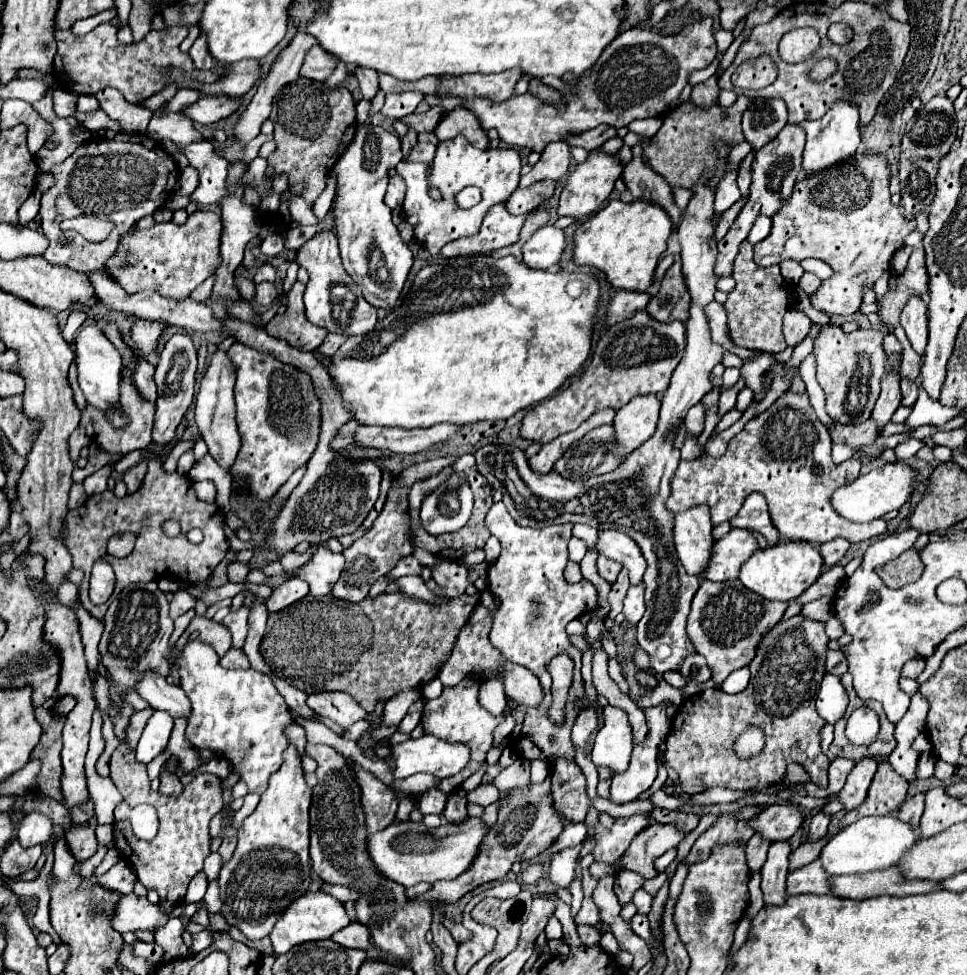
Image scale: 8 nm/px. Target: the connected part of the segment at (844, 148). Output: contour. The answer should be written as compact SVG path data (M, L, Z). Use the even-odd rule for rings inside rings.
M837 100L833 106L827 110L823 118L814 121L803 121L801 124L807 132L807 144L803 152L803 168L807 174L811 172L821 172L841 160L847 160L855 154L859 142L861 142L861 132L859 132L859 110L853 102L847 100Z

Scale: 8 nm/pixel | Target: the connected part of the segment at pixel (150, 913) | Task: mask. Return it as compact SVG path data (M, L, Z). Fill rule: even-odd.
M131 892L119 898L111 926L119 934L135 930L159 930L169 918L180 917L183 912L183 908L177 906L171 916L163 914L157 904L151 904L145 896L137 896Z

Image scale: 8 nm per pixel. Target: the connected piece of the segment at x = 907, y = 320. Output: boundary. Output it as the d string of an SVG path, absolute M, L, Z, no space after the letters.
M909 298L901 312L901 326L905 328L915 352L923 354L927 346L927 302L923 298Z

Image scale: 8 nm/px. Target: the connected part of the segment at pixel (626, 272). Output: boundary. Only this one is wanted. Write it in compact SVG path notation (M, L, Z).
M611 200L605 208L597 210L575 230L573 262L603 272L607 282L615 290L647 292L659 256L667 248L669 236L671 236L671 220L663 208L645 200L635 200L631 204Z

